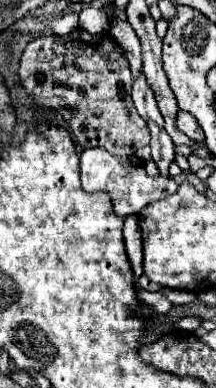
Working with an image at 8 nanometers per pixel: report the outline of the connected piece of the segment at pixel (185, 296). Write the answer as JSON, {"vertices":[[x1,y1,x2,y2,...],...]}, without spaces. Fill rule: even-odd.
{"vertices":[[164,289,164,293,168,295,168,299,172,301,172,303,180,303,180,305,186,305,186,303,192,303,194,299,196,299,196,295,192,295,192,293,186,293,186,291,172,291,172,289]]}

